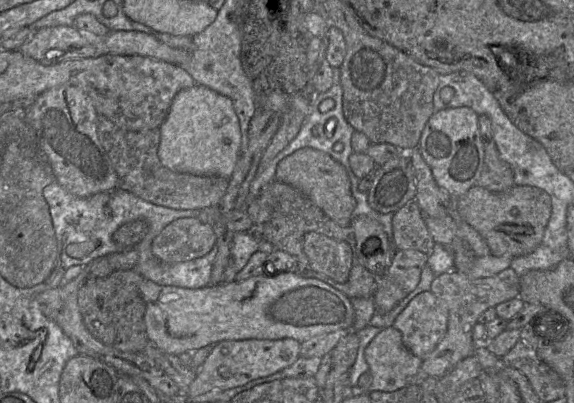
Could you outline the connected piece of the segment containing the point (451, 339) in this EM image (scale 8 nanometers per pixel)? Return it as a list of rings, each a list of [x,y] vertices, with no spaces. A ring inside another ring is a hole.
[[[508,267],[491,277],[470,278],[456,270],[437,275],[430,287],[430,291],[445,304],[448,310],[447,330],[435,349],[421,362],[421,373],[440,378],[449,372],[457,363],[473,355],[475,341],[472,330],[481,313],[488,308],[513,298],[519,298],[519,276]]]

